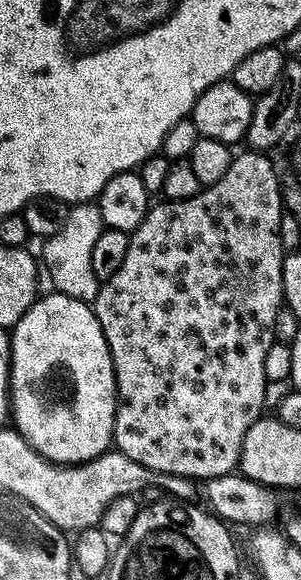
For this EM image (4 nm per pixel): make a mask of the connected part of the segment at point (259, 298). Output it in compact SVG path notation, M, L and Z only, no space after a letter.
M242 150L242 153L239 151L237 155L235 155L234 160L228 166L228 174L224 174L224 178L220 178L220 182L205 185L202 191L197 192L195 196L187 200L166 200L161 203L162 204L155 203L150 211L146 213L144 222L140 222L140 226L136 226L136 230L130 233L128 254L124 258L124 263L120 265L120 270L116 270L116 274L112 274L112 278L108 278L99 283L98 293L92 302L94 313L100 322L100 330L104 330L104 338L108 342L108 350L112 354L116 390L118 391L118 405L116 406L116 414L114 415L114 438L112 444L117 451L128 454L128 458L132 458L132 462L140 462L140 466L144 466L148 470L172 474L173 476L189 476L190 479L195 482L205 482L220 475L233 473L235 469L238 468L238 459L240 458L242 443L244 442L244 434L248 434L248 430L257 420L263 419L264 416L262 407L266 404L266 387L268 387L268 381L264 374L264 357L268 354L268 350L276 343L274 339L276 314L283 311L284 308L284 301L282 299L282 257L284 255L284 249L282 239L280 238L280 218L284 211L282 194L277 174L273 169L271 157L253 150Z

